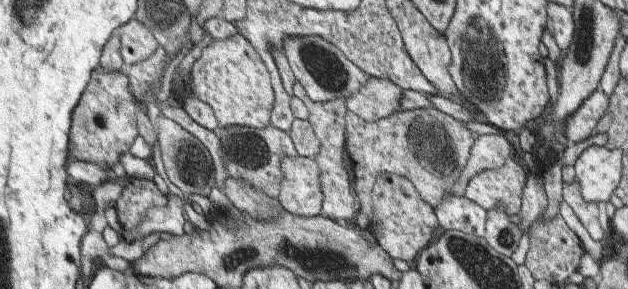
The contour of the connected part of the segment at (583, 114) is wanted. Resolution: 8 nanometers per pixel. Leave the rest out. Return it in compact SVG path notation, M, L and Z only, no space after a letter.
M597 87L586 100L565 118L563 132L568 143L580 142L592 134L596 122L607 108L607 96Z

